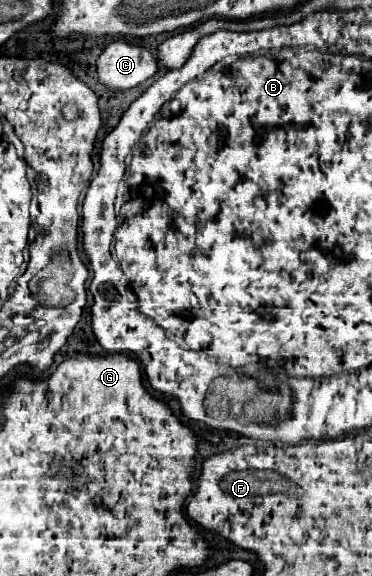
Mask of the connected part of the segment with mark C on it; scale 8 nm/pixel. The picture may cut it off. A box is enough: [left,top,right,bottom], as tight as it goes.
[97,41,159,91]

